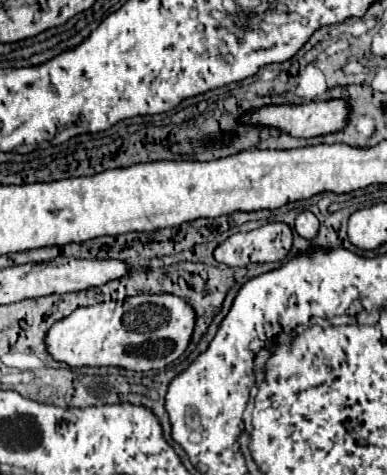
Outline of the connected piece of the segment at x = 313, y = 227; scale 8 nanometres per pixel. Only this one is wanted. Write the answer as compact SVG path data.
M301 212L295 220L295 230L299 236L303 236L305 240L313 240L317 236L319 230L319 220L313 212Z

